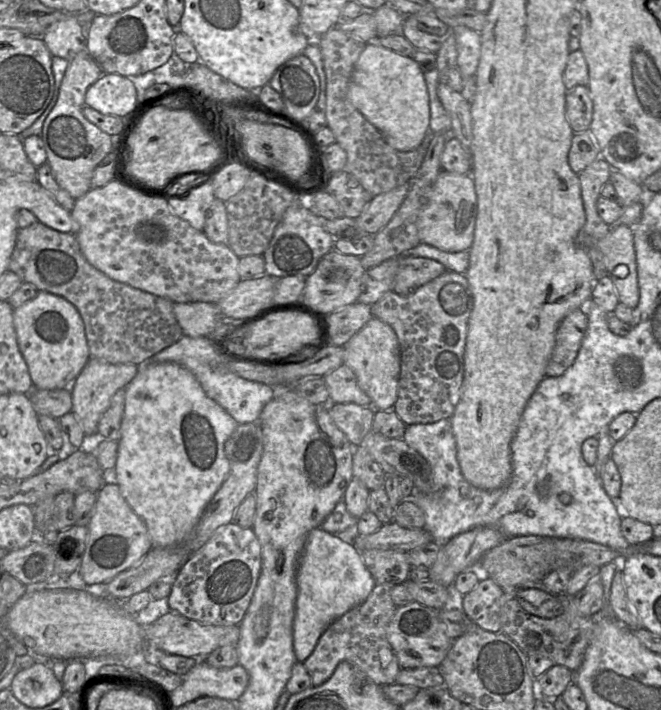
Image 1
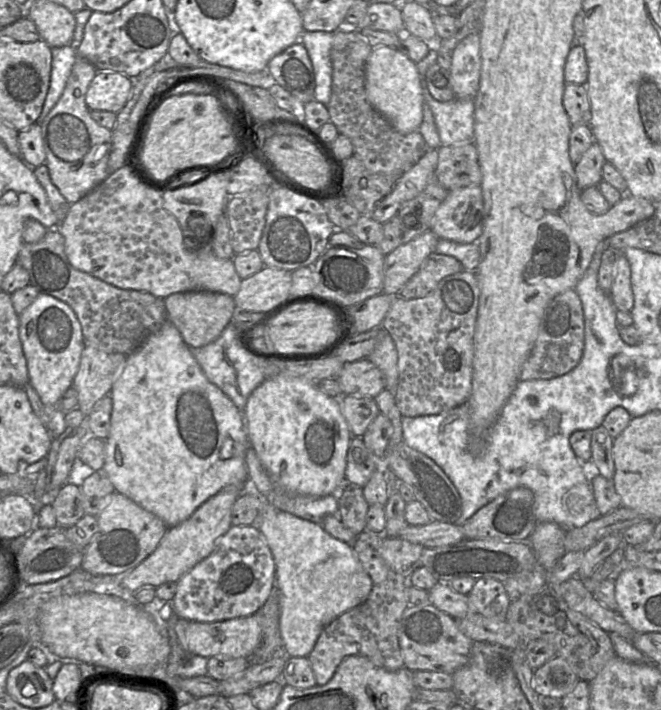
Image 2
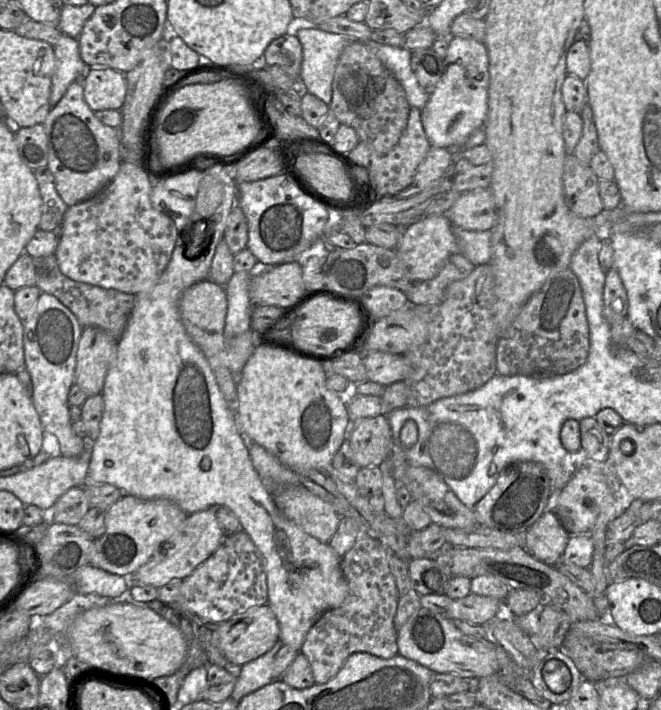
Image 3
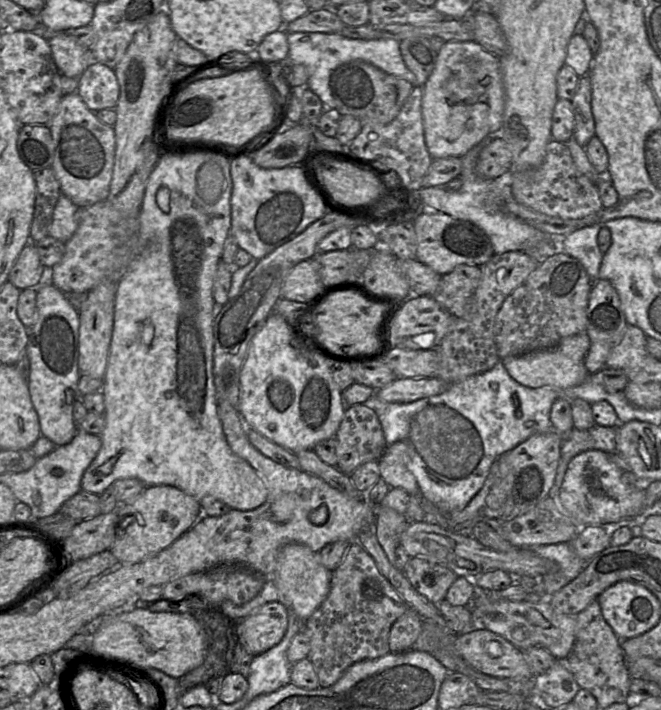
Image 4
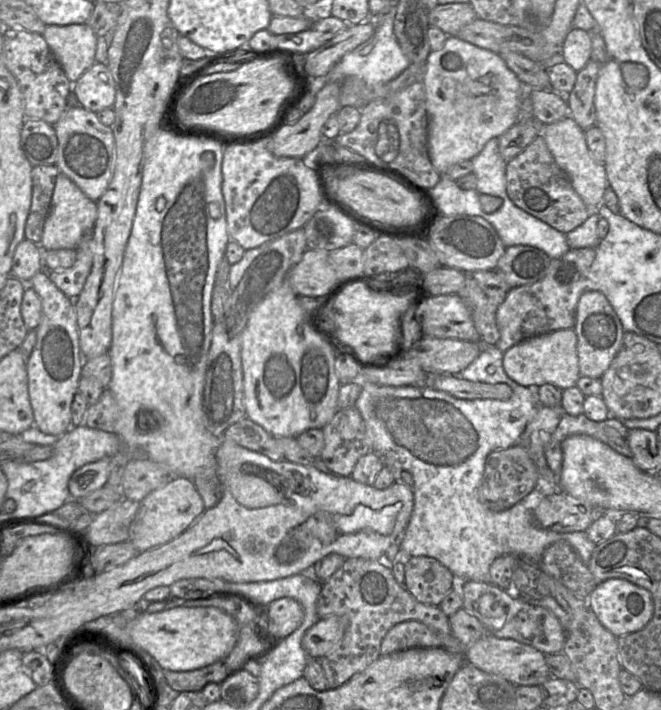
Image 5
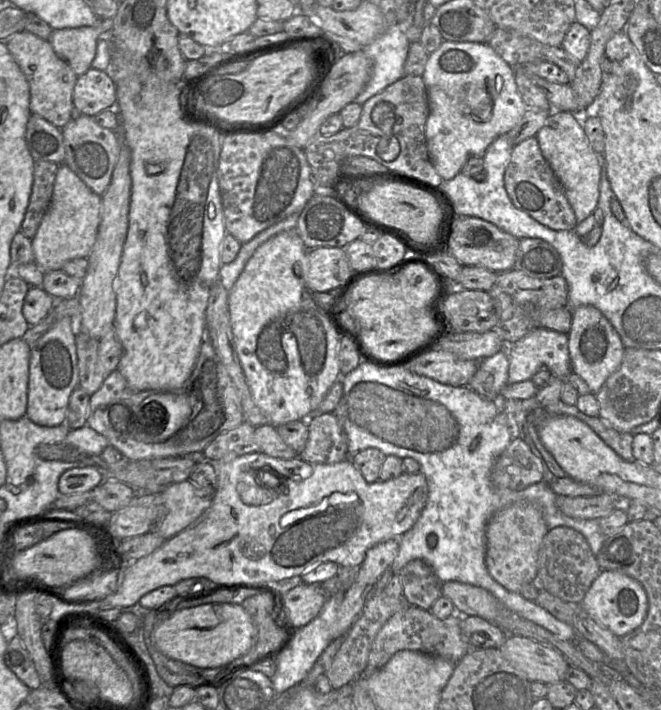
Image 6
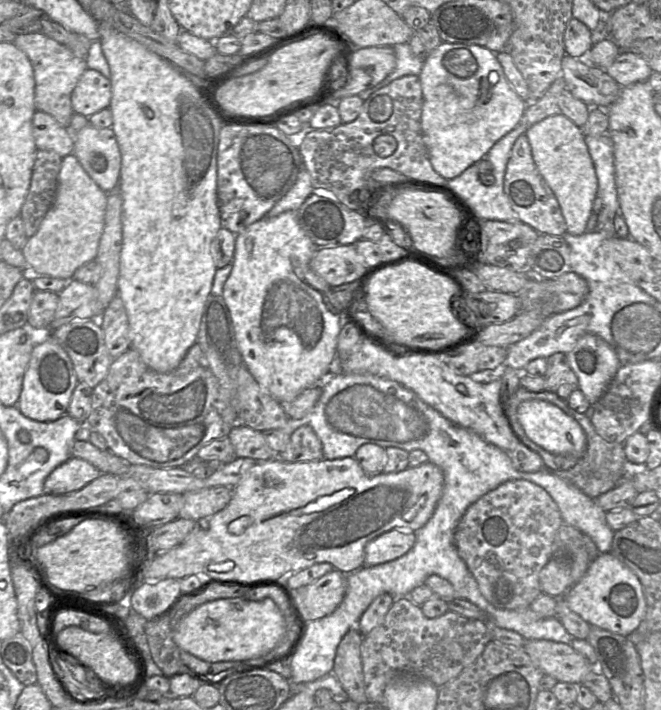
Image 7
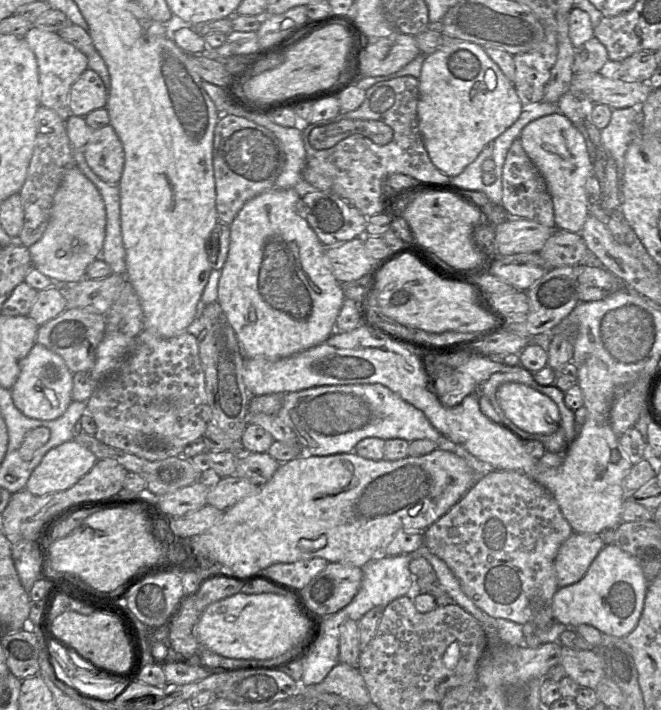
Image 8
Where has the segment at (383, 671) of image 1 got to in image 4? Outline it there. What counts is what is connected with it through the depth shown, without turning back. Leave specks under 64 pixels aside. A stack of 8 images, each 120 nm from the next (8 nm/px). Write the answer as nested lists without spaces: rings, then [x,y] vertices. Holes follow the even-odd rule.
[[[352,542],[342,562],[332,572],[328,596],[304,622],[302,629],[310,638],[310,652],[307,658],[314,666],[320,687],[327,688],[336,683],[344,671],[356,662],[377,659],[390,653],[391,627],[409,609],[410,606],[380,573],[372,556],[358,542]]]

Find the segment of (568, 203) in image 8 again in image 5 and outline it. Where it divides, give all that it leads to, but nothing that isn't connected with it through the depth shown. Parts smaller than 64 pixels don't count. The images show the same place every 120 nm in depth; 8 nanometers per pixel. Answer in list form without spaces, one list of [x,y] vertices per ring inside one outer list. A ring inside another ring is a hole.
[[[567,116],[560,121],[542,127],[542,136],[557,165],[568,176],[574,190],[589,208],[598,208],[608,187],[604,164],[597,162],[591,155],[585,131]]]

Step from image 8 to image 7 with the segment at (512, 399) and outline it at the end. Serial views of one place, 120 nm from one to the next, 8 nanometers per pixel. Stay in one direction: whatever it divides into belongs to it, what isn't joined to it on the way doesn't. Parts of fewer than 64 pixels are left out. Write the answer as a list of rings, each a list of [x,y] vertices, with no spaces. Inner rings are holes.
[[[521,401],[516,408],[516,418],[526,436],[550,453],[571,455],[579,459],[586,451],[587,439],[581,425],[572,416],[548,401]]]

